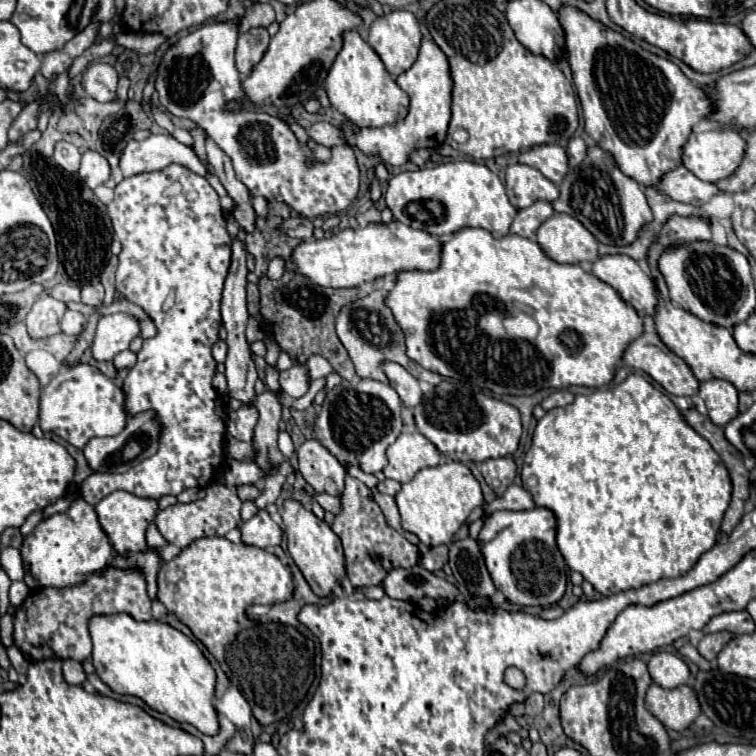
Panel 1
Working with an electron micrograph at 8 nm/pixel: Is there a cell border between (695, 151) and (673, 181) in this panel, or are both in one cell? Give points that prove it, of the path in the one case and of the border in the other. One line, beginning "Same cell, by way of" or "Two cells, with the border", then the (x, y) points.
Two cells, with the border (683, 165), (686, 168), (688, 168), (688, 170), (690, 170), (690, 172), (692, 172), (694, 176), (700, 178), (700, 180), (716, 183)

